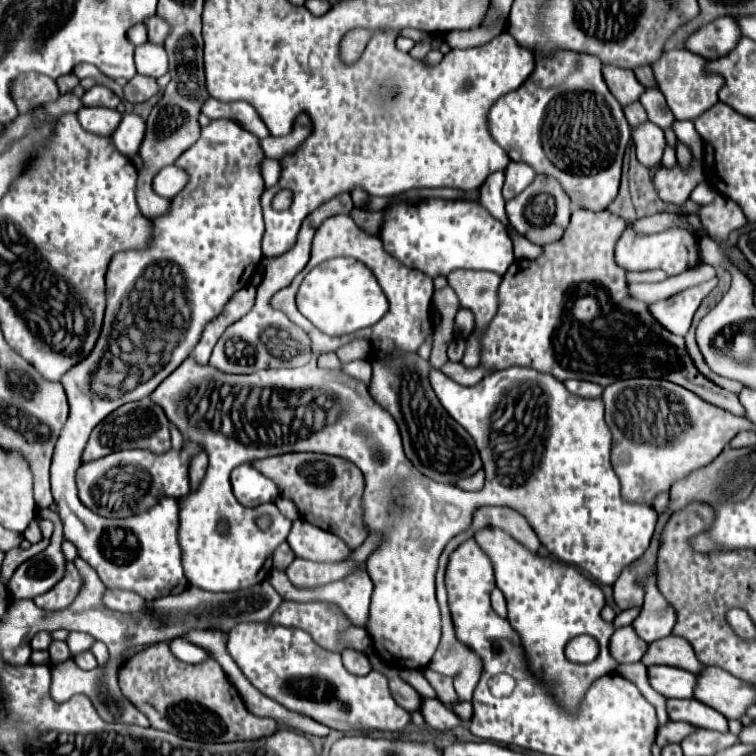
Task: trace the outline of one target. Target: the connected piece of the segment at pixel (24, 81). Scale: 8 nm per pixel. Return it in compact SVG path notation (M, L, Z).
M31 72L15 80L15 86L11 88L11 96L15 98L19 112L27 114L35 108L41 108L47 102L57 100L61 94L55 80L49 80L47 76Z

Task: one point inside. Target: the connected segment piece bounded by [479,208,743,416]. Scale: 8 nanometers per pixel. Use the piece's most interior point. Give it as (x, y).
(570, 314)

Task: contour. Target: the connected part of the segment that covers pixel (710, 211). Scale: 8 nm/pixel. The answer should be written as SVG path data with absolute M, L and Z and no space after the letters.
M717 196L713 204L701 206L697 216L699 216L707 236L721 240L721 242L727 242L729 232L739 230L747 224L747 218L741 212L741 208L727 196Z

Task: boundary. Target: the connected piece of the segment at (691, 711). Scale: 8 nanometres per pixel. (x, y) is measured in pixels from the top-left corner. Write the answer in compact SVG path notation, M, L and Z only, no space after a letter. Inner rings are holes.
M691 698L691 700L667 700L667 712L671 720L687 722L695 728L707 728L717 732L727 732L727 718L713 710L711 706L705 706L703 702Z

